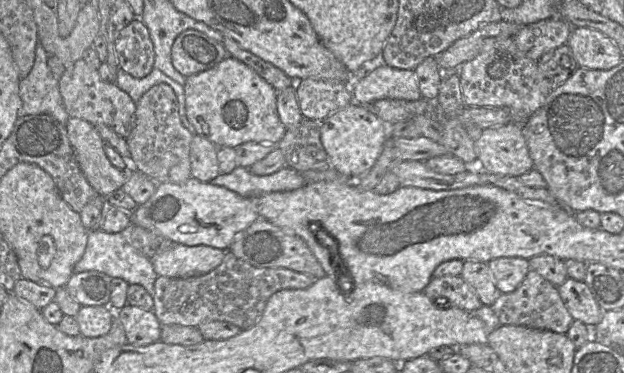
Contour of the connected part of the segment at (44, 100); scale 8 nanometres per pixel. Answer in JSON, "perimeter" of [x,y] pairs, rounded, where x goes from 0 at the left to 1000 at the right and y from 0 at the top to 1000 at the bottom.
{"perimeter":[[[61,107],[53,180],[30,223],[30,257],[35,268],[30,314],[77,306],[106,335],[112,311],[95,247],[95,214],[77,180],[75,158],[77,145]]]}

